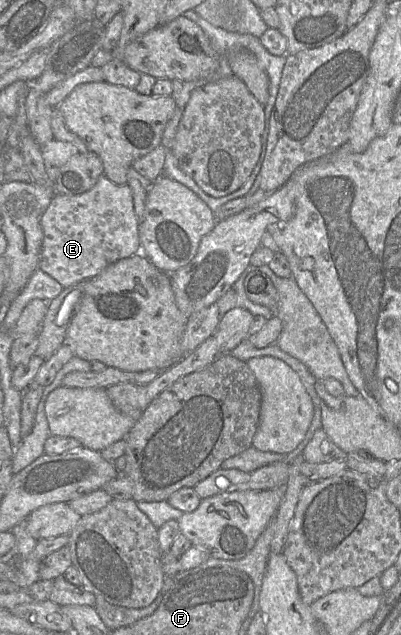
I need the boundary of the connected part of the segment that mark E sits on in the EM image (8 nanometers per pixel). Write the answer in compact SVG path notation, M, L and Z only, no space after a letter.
M105 174L99 177L90 190L82 194L56 193L41 217L41 227L43 240L38 267L59 282L63 288L85 282L99 274L108 265L141 253L139 222L134 212L132 191L127 184L117 185L111 182Z

